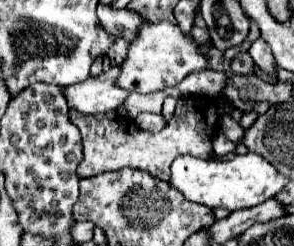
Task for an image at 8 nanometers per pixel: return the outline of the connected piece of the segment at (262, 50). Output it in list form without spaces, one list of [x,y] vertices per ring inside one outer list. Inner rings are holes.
[[[262,37],[252,43],[252,47],[250,47],[248,53],[250,53],[250,57],[254,59],[256,67],[260,67],[266,75],[276,77],[276,63],[274,63],[274,57],[272,57],[270,47],[266,45],[266,41],[262,41]]]

